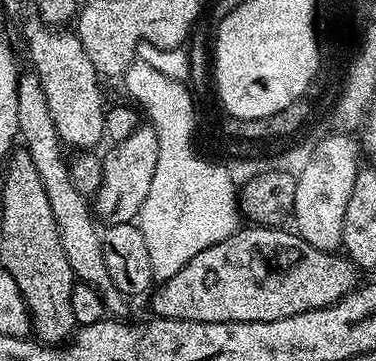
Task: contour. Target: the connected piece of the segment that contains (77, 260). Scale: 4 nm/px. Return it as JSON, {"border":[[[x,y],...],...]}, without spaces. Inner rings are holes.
{"border":[[[19,74],[18,104],[20,105],[20,121],[18,133],[24,149],[32,157],[36,165],[36,173],[40,173],[40,181],[44,181],[44,193],[48,193],[48,205],[52,205],[52,217],[56,217],[60,245],[64,245],[64,257],[68,257],[68,265],[72,269],[75,280],[92,285],[102,295],[107,312],[114,317],[125,316],[127,296],[114,284],[108,269],[104,265],[104,249],[100,227],[97,227],[95,216],[87,196],[81,195],[72,185],[72,177],[67,160],[62,160],[64,144],[58,138],[52,113],[48,109],[48,101],[44,97],[44,89],[37,74]]]}

